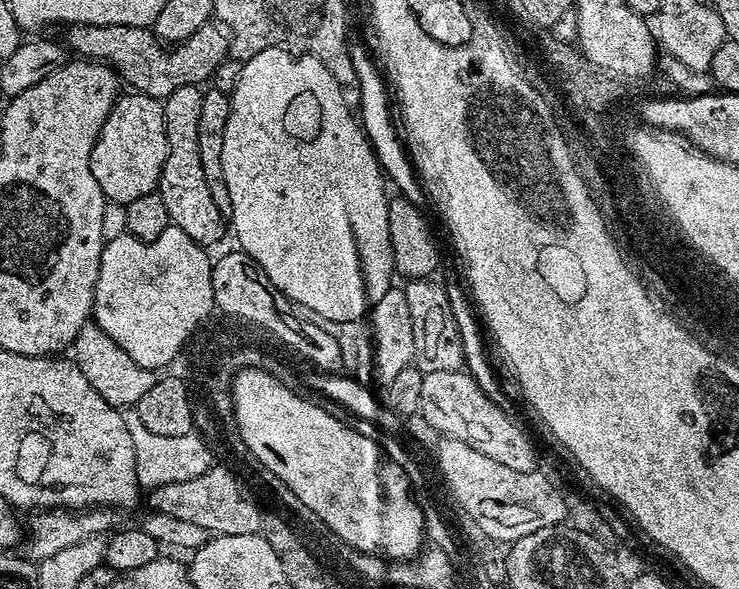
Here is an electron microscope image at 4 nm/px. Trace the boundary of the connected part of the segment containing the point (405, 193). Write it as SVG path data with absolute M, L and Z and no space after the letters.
M349 43L348 53L350 54L350 62L354 62L354 74L356 75L354 88L355 91L360 91L358 120L368 136L368 140L372 143L372 148L376 151L376 161L380 163L380 170L391 183L392 180L396 183L395 191L403 196L405 200L417 206L423 205L426 200L426 193L416 175L415 168L412 166L412 161L408 159L408 153L405 145L402 143L401 133L398 131L397 125L396 128L392 125L394 112L393 109L392 112L388 109L388 96L390 100L390 92L386 87L385 77L378 67L377 61L373 59L363 43Z

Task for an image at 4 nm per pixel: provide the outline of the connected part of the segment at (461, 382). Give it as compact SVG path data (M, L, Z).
M434 370L425 372L421 378L421 390L427 393L427 397L439 405L440 411L445 417L457 416L468 428L476 431L478 447L496 462L502 462L504 466L510 466L512 470L519 472L535 472L536 448L532 440L511 420L505 409L495 405L482 392L482 387L475 381L467 370Z

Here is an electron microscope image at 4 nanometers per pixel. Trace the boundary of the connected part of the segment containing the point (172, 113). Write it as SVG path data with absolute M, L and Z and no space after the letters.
M195 84L182 86L174 94L163 97L164 129L168 139L166 162L160 171L158 194L166 202L169 221L201 246L209 246L224 232L225 217L214 206L210 189L206 187L206 174L202 174L202 158L198 154L198 118L205 111L201 89Z

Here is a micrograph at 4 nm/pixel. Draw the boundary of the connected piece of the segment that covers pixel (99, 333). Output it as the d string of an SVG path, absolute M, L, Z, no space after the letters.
M85 322L80 327L71 342L70 356L78 370L86 374L86 382L90 382L90 386L94 386L94 390L98 390L112 407L121 410L127 409L127 404L128 407L136 405L138 398L150 390L154 379L153 369L138 366L138 362L134 362L134 358L130 358L130 354L126 354L126 350L122 350L122 346L118 346L118 342L114 342L94 322Z

